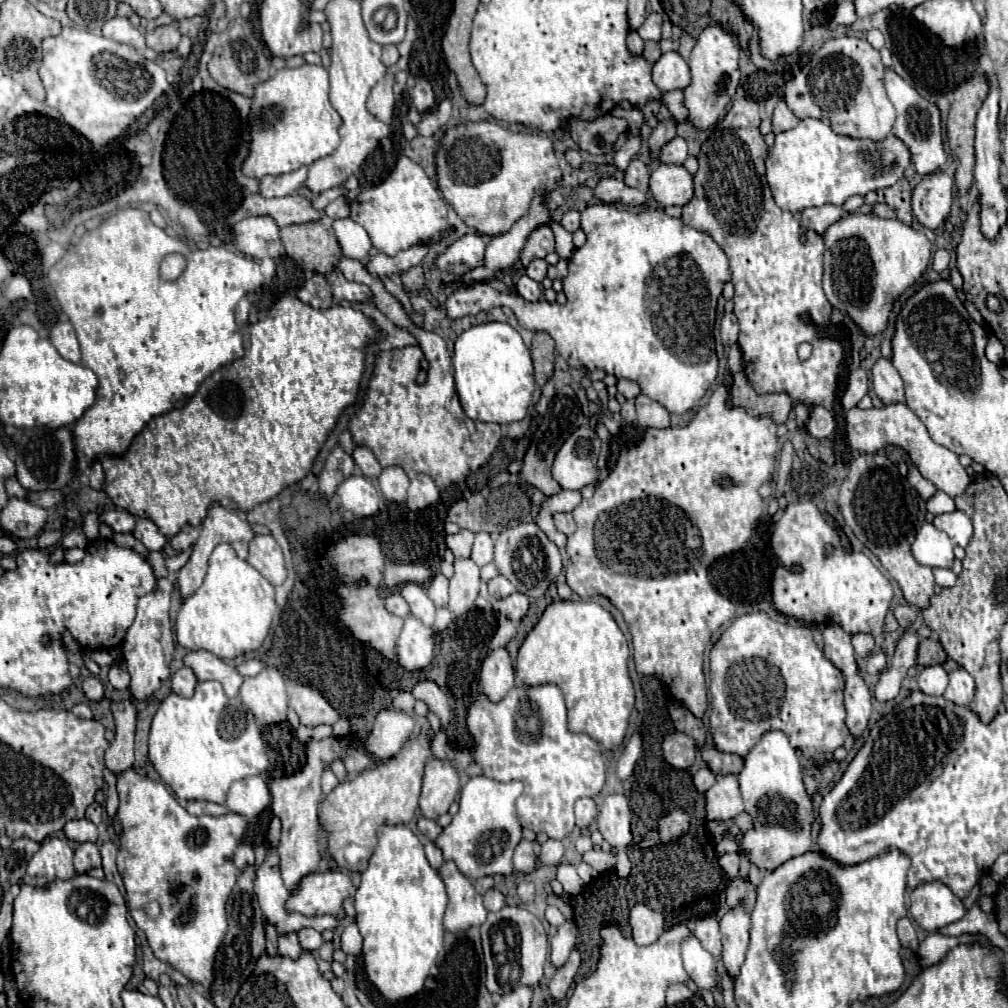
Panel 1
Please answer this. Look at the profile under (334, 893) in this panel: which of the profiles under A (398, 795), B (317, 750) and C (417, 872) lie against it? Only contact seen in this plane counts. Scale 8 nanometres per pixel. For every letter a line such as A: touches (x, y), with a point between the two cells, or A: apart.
A: touches (348, 871)
B: touches (302, 878)
C: touches (356, 887)

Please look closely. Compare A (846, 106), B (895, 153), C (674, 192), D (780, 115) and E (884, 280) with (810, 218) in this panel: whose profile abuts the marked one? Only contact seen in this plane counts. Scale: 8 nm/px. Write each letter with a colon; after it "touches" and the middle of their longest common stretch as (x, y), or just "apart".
A: apart
B: touches (821, 205)
C: apart
D: apart
E: touches (831, 224)

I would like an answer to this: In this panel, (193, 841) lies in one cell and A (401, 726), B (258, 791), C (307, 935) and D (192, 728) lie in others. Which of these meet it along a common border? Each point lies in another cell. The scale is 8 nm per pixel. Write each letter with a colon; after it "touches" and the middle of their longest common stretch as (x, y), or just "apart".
A: apart
B: touches (239, 814)
C: apart
D: touches (172, 791)

